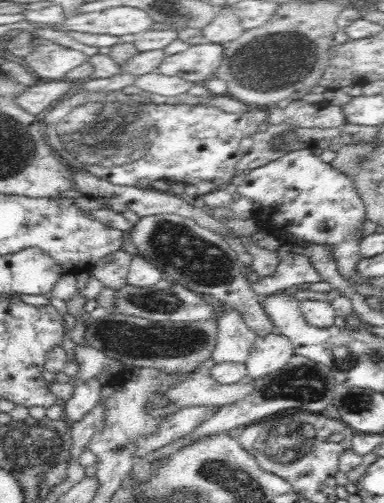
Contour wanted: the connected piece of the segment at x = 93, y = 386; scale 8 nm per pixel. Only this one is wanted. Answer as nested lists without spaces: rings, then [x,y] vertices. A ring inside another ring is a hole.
[[[92,377],[90,381],[84,381],[74,387],[74,393],[68,401],[61,403],[64,407],[62,418],[71,425],[73,421],[78,421],[85,413],[93,408],[100,397],[100,390],[103,385]]]

